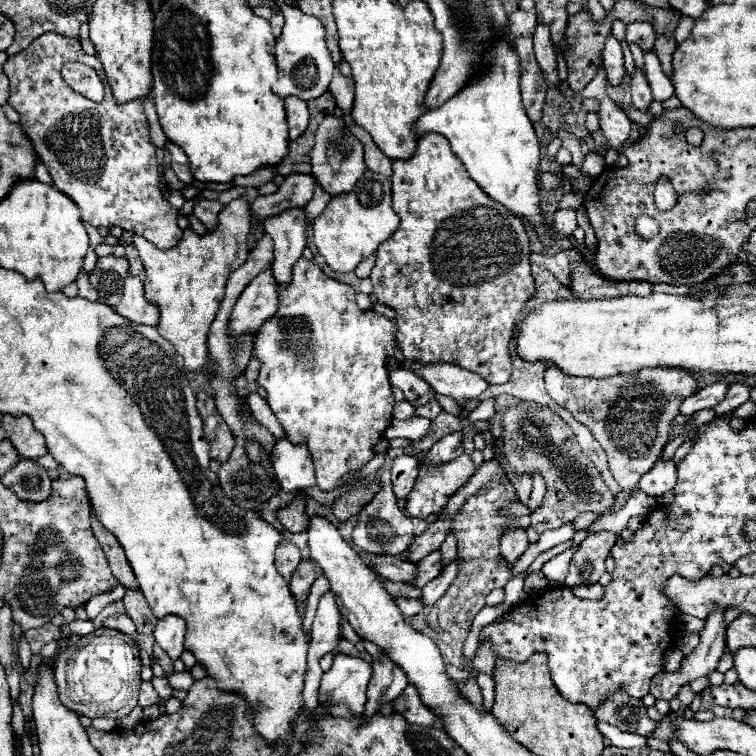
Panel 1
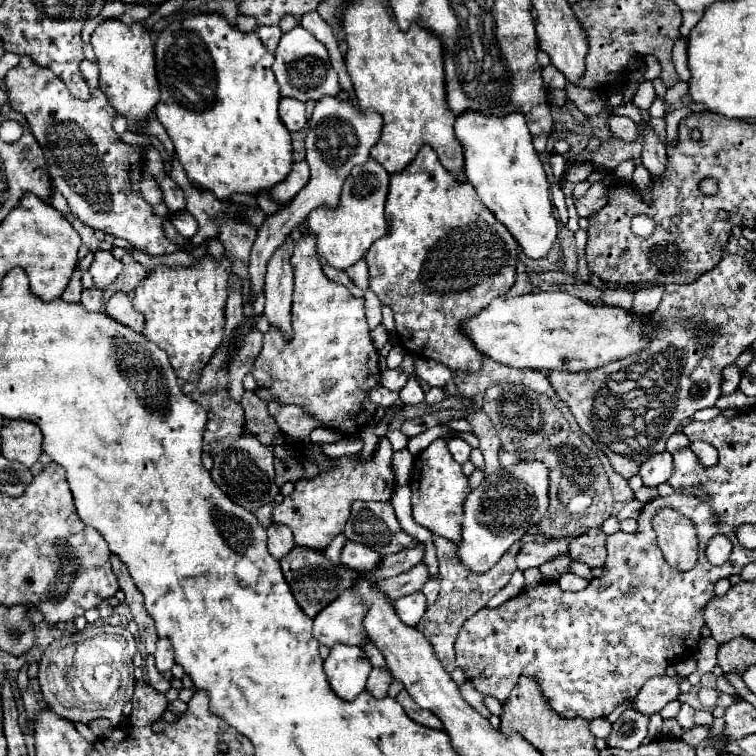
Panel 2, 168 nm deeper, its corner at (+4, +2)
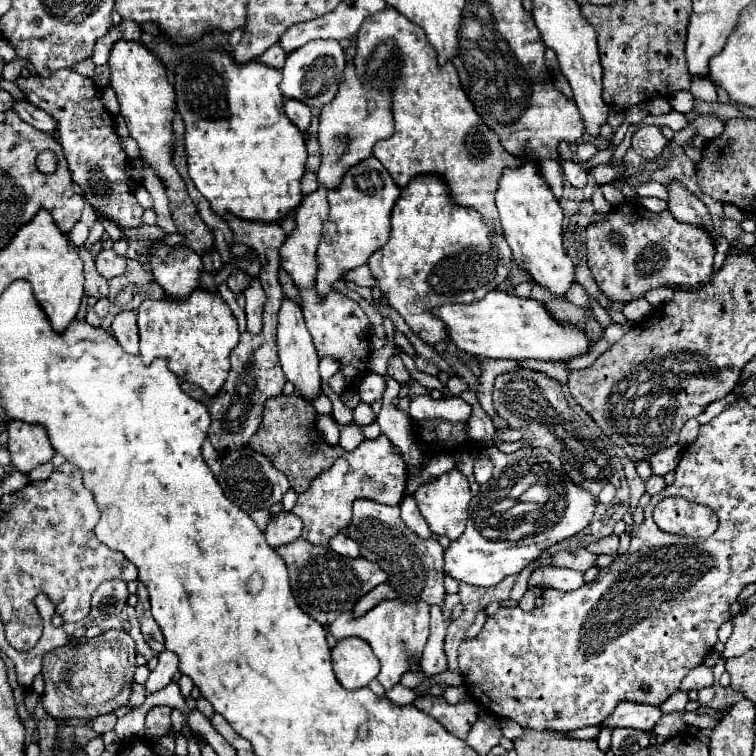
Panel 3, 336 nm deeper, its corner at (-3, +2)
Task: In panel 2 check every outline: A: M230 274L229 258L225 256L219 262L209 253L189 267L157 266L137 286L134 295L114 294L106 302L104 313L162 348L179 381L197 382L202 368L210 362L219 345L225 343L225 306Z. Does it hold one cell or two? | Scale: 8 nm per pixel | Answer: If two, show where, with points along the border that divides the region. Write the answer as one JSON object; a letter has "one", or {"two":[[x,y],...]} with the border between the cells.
{"A":{"two":[[131,296],[132,305],[144,319],[144,326],[140,333]]}}

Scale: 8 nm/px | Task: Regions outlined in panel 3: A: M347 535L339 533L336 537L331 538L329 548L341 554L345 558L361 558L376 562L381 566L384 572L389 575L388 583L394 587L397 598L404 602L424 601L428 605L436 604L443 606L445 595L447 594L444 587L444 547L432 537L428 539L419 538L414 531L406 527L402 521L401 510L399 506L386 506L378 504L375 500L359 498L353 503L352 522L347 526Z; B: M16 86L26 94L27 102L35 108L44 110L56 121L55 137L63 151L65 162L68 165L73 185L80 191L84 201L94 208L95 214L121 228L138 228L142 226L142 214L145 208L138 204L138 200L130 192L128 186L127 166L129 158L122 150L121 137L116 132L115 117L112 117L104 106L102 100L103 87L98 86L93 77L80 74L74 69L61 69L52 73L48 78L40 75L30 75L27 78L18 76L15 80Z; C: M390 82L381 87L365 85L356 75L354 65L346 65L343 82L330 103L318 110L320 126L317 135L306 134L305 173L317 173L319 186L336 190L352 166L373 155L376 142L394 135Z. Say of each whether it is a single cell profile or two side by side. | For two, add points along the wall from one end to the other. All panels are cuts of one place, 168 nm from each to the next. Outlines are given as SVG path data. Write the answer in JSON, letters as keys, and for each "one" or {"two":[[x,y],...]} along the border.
{"A":{"two":[[347,536],[355,541],[361,556]]},"B":"one","C":{"two":[[317,135],[316,138],[320,151],[320,162],[317,172]]}}

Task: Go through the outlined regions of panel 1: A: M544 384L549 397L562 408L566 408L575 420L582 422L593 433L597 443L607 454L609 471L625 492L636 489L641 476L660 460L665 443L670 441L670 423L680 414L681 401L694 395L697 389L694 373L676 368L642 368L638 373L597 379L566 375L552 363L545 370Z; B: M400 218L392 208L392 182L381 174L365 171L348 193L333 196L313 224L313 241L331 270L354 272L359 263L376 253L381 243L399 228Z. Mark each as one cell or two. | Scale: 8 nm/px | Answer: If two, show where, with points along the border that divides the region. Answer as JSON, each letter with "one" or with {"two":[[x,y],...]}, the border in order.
{"A":"one","B":"one"}

